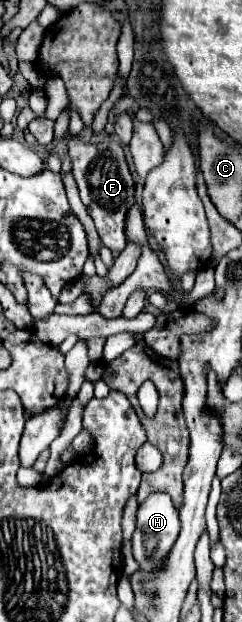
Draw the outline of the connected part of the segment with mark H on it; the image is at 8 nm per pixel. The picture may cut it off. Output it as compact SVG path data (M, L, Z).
M153 492L151 496L147 496L137 510L137 528L133 534L133 554L135 560L139 562L139 568L159 568L159 564L163 562L163 558L169 554L171 546L175 544L179 536L179 510L175 508L175 504L171 502L171 496L163 494L163 492Z

